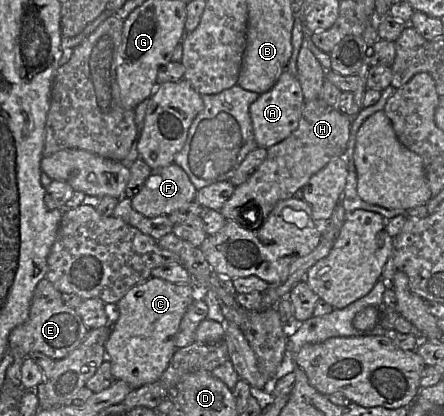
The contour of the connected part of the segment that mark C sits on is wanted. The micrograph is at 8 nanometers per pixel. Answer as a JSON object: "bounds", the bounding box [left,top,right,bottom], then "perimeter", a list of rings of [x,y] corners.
{"bounds":[105,277,201,389],"perimeter":[[[150,277],[132,287],[110,314],[112,326],[105,343],[106,358],[111,363],[115,380],[122,380],[133,389],[160,378],[175,351],[175,337],[183,316],[201,290],[193,284],[176,284]]]}

